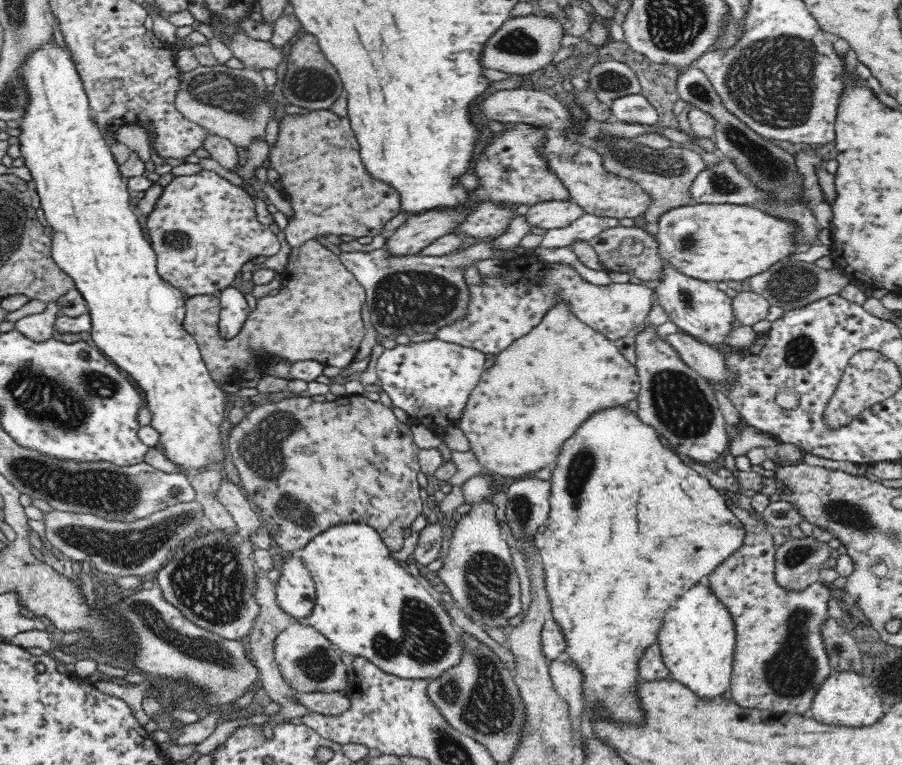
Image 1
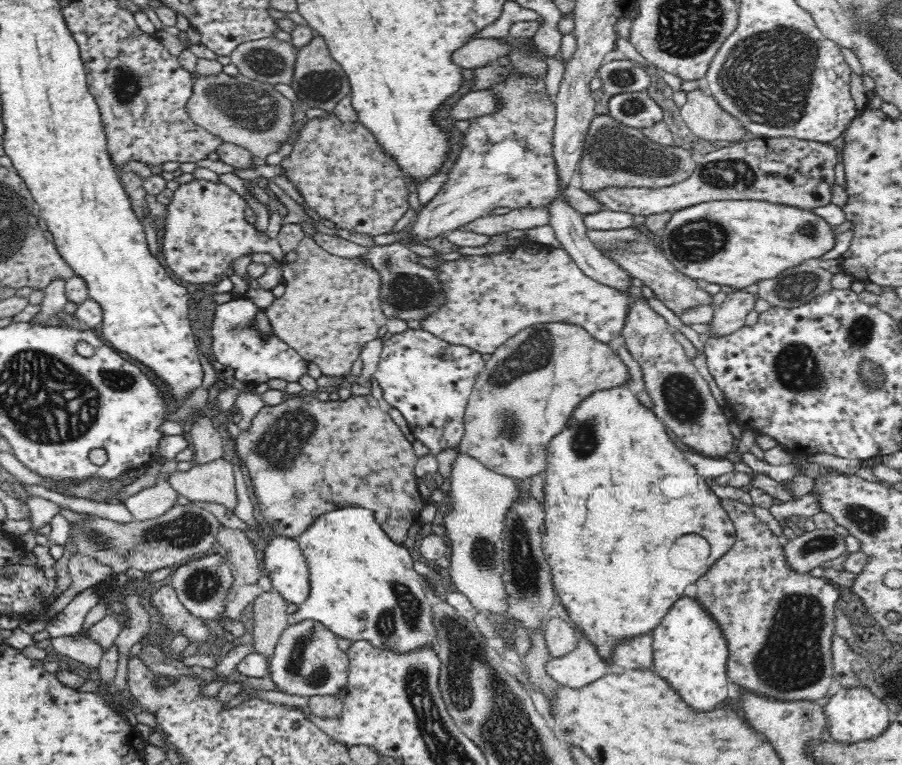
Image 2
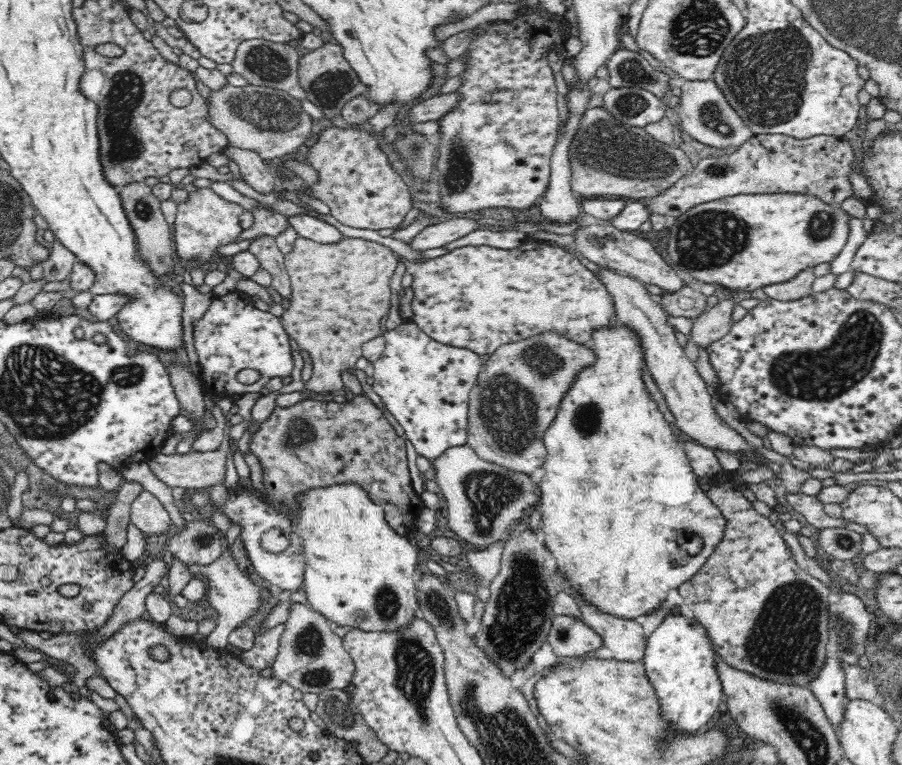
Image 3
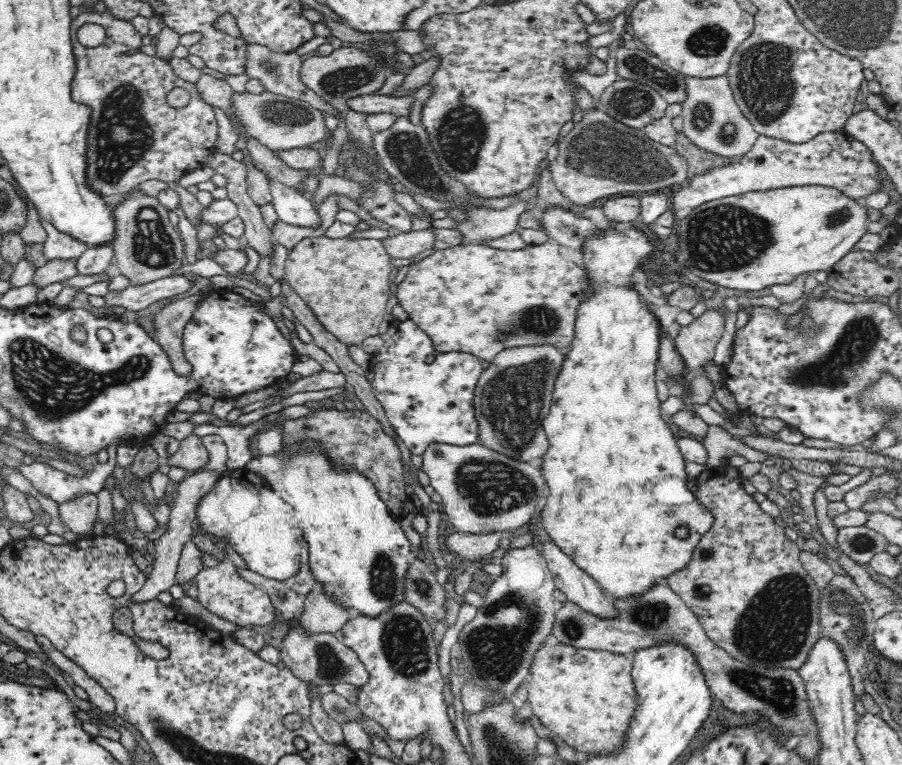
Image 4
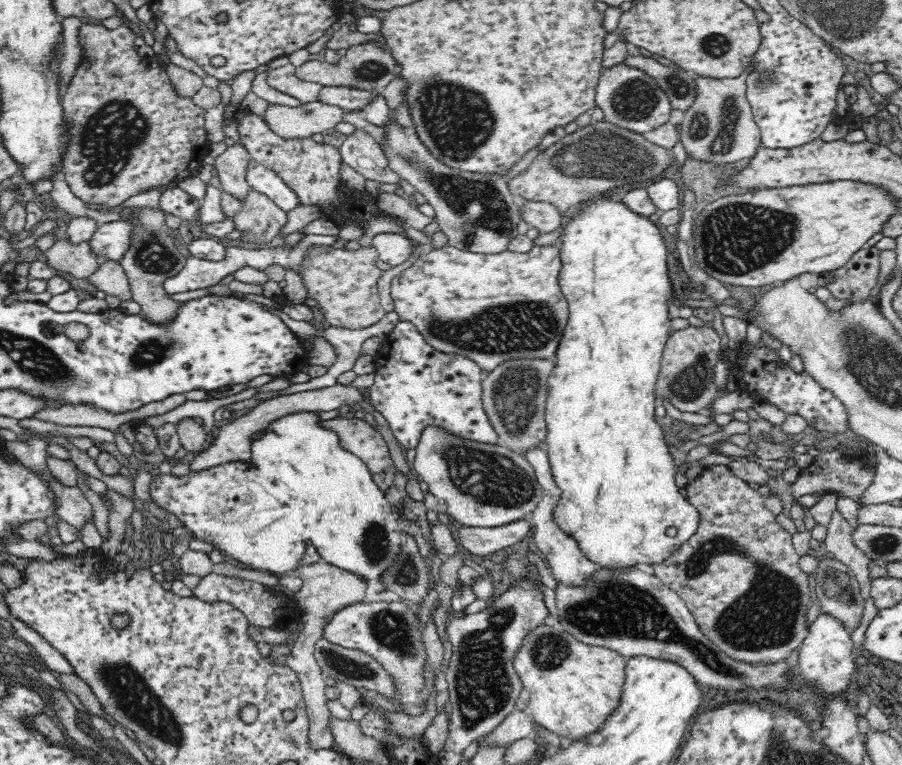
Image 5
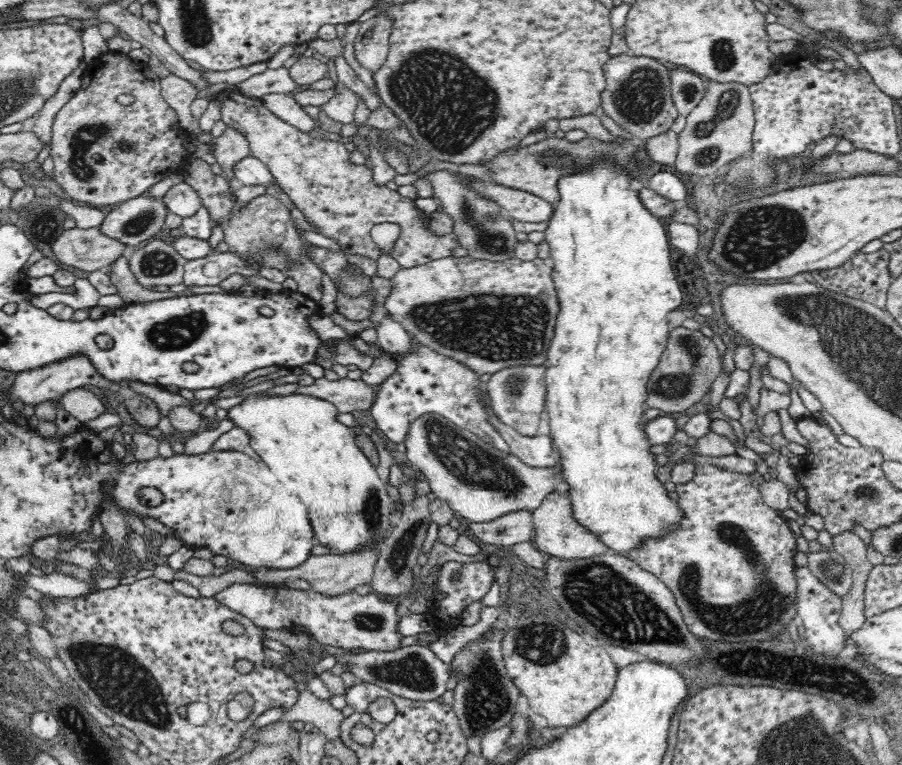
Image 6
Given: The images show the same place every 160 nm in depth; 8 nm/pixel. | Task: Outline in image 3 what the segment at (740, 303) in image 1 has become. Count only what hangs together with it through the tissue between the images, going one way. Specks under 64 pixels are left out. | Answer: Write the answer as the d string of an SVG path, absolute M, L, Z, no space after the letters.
M728 295L727 299L718 301L700 316L696 316L690 333L686 336L686 344L690 343L697 348L706 349L710 344L726 336L733 325L730 314L735 304L737 303Z

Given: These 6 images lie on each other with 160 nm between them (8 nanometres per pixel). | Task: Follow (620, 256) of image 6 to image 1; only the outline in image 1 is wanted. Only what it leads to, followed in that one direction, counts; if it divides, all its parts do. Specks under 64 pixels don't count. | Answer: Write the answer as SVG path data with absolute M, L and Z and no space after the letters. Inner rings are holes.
M624 404L602 408L588 416L575 433L562 444L560 454L551 467L552 477L550 479L550 494L548 496L550 512L545 524L545 544L539 550L540 561L545 570L545 587L551 602L552 618L560 625L560 629L562 629L566 641L568 641L568 648L566 648L564 658L574 661L578 667L582 668L586 710L592 709L595 705L596 707L602 707L609 714L609 718L619 720L620 722L640 722L642 716L644 716L644 712L640 710L640 704L638 704L638 700L634 696L634 688L640 682L638 666L636 664L643 656L642 652L647 650L650 644L657 642L656 634L660 632L665 612L671 607L672 603L679 599L679 596L683 595L682 588L686 588L687 591L702 576L708 576L728 556L734 554L740 548L742 542L744 542L744 527L742 527L742 523L736 518L736 515L728 509L727 500L722 495L722 492L712 487L708 478L701 476L690 465L686 465L680 459L679 453L668 449L668 447L662 444L662 440L660 440L658 435L659 433L656 432L652 425L644 423L644 420L640 420L636 411L630 411ZM694 550L698 552L696 556L700 556L700 566L682 568L682 566L688 564L686 558Z

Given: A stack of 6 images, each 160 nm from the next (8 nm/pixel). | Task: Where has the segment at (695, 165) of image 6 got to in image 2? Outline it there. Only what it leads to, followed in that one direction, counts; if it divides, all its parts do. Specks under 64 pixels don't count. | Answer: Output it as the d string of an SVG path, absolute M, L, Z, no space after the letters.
M700 88L686 92L686 102L680 107L680 115L694 135L710 142L740 142L750 137L735 116L726 112L714 96L705 94Z

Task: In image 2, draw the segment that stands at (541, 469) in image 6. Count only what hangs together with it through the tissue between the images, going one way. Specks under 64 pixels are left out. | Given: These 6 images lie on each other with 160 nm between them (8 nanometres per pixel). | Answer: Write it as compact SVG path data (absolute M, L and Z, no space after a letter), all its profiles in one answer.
M459 451L447 477L450 479L447 500L451 509L443 519L450 540L448 557L452 582L477 611L504 612L508 603L502 599L506 598L501 577L503 532L507 512L520 500L520 487L514 483L514 478L494 472L473 456Z

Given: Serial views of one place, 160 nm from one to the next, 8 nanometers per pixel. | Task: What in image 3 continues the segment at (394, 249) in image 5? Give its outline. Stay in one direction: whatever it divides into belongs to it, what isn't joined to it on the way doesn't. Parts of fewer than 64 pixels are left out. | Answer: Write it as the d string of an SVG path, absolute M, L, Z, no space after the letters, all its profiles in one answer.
M456 218L447 222L440 222L434 226L424 228L414 236L408 246L410 249L421 252L430 248L440 248L449 242L468 235L477 229L485 228L489 221L477 221L473 218Z

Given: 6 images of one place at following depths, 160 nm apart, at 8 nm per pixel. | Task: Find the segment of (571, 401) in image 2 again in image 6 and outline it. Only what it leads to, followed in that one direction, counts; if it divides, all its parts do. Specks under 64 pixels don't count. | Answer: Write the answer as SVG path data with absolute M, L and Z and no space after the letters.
M546 365L503 368L495 372L490 380L484 384L491 400L491 409L504 424L514 428L520 435L534 437L538 434L540 422L542 422L542 412L544 412L544 401L547 390L545 372Z

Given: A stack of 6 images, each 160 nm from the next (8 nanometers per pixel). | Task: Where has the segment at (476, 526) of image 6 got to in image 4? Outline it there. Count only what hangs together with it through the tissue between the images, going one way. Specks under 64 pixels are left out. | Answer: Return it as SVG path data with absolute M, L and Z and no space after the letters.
M456 531L447 538L447 546L460 556L470 560L470 563L479 564L485 556L499 550L500 540L507 536L507 532L460 532Z

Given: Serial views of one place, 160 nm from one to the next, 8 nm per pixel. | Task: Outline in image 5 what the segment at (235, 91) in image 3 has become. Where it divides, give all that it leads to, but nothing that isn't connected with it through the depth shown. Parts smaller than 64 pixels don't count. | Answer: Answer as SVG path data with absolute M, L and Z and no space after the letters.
M320 101L305 103L302 107L271 104L263 117L278 136L308 138L314 132L320 134L328 128L334 128L349 111Z

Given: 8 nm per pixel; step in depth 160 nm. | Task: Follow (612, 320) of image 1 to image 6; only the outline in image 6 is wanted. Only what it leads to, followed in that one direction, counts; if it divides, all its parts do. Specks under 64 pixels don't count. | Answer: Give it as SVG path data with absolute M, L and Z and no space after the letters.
M444 257L400 269L390 280L392 290L382 303L392 320L399 322L418 343L448 356L476 374L494 374L503 368L546 365L559 304L549 260L524 261L516 257L492 262L472 257Z

